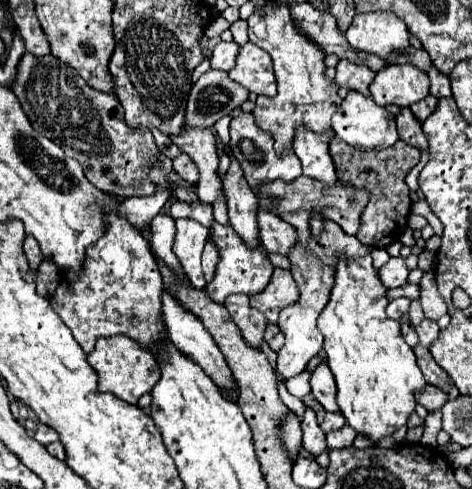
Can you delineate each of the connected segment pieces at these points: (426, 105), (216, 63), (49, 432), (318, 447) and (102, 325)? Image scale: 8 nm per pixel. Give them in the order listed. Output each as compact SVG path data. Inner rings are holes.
M428 95L428 97L422 99L420 103L414 103L410 109L412 109L412 113L416 115L416 119L418 119L420 123L424 123L424 121L436 111L436 107L438 107L438 99L432 97L432 95Z
M232 41L232 43L218 43L212 51L212 57L210 57L210 63L212 63L212 69L222 69L222 71L230 71L236 63L236 55L238 55L238 45Z
M38 423L38 429L34 433L34 439L38 439L42 445L48 445L48 443L52 443L52 441L58 439L58 433L52 427L48 427L44 423Z
M306 407L304 411L304 419L302 419L302 431L304 431L304 447L308 453L312 455L320 455L326 449L326 437L324 431L320 429L318 421L316 421L316 413L314 409Z
M108 215L106 233L86 251L82 273L60 271L60 285L50 297L50 305L72 331L84 353L94 349L98 337L124 333L140 345L150 347L164 335L162 319L162 275L148 241L124 219Z

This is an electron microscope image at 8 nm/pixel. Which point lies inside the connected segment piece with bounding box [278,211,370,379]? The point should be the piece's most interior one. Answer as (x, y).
(313, 262)

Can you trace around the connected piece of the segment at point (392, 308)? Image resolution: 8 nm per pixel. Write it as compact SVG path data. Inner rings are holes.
M404 297L394 299L394 301L390 301L390 305L386 307L386 315L392 317L392 319L400 319L402 313L408 311L408 307L410 307L410 299L404 299Z

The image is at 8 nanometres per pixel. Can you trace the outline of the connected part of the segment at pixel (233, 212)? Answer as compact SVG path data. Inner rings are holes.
M234 157L230 169L224 173L224 195L228 201L228 219L232 229L246 241L250 249L262 249L262 239L258 239L258 219L254 219L254 211L258 211L258 199L254 197L250 185L244 179L240 163Z

